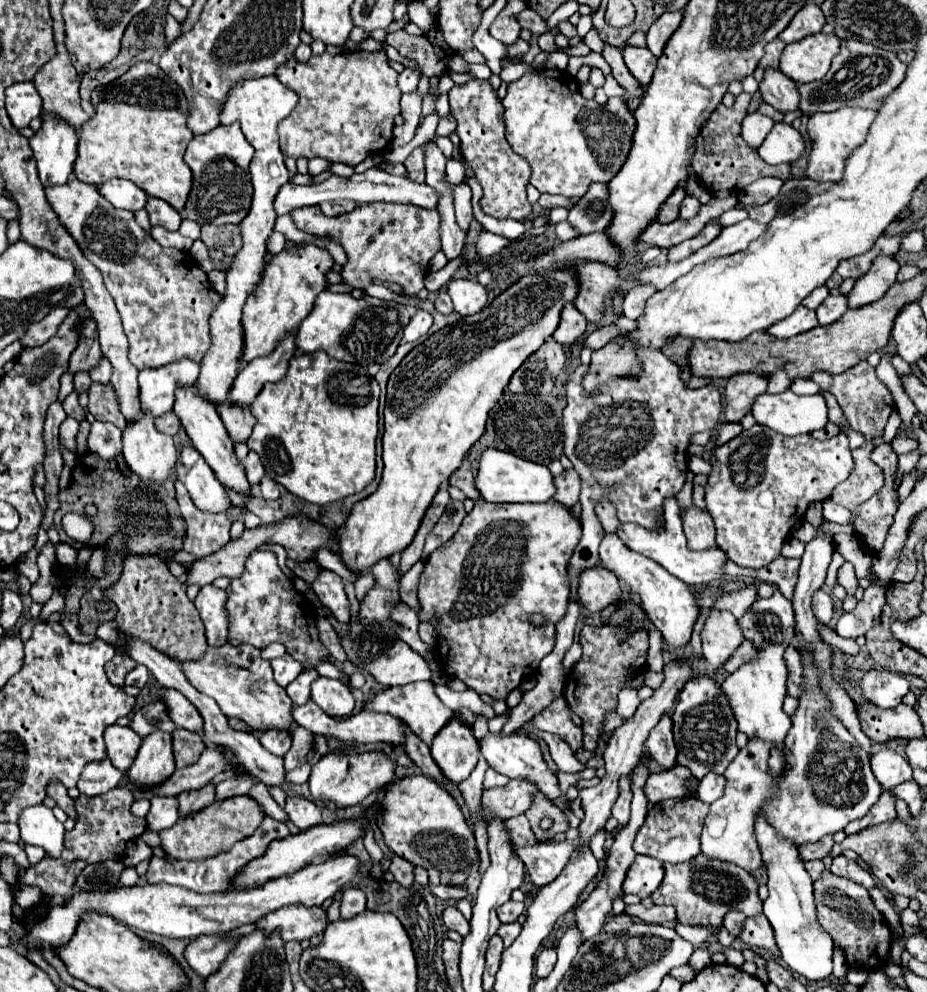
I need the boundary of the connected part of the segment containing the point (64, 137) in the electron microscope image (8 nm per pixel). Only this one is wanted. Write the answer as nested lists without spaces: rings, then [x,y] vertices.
[[[41,113],[43,129],[31,137],[31,149],[43,187],[65,185],[77,159],[77,133],[53,113]]]

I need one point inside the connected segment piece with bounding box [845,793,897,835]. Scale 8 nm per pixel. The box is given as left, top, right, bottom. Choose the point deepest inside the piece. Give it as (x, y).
(884, 810)

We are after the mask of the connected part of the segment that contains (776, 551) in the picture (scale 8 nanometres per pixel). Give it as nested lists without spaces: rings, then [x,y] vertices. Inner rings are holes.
[[[753,425],[751,429],[743,431],[741,435],[737,435],[735,439],[731,439],[729,443],[725,445],[719,445],[713,453],[713,471],[709,475],[709,481],[707,481],[707,487],[705,487],[705,503],[707,503],[707,509],[715,521],[715,527],[717,527],[717,545],[729,555],[729,559],[733,559],[737,565],[741,567],[749,567],[749,569],[761,569],[761,567],[767,567],[771,561],[775,561],[779,555],[781,555],[781,547],[787,539],[789,532],[796,523],[796,517],[804,515],[807,508],[813,503],[813,501],[825,501],[833,487],[839,485],[841,481],[845,481],[853,469],[853,459],[851,459],[851,449],[849,449],[849,439],[839,433],[835,435],[833,439],[827,439],[827,441],[819,441],[819,439],[813,439],[811,435],[795,435],[795,437],[787,437],[783,433],[777,433],[769,427],[763,427],[763,425]]]

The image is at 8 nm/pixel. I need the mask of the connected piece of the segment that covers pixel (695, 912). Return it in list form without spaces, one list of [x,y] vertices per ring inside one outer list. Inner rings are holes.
[[[701,855],[687,863],[665,863],[665,877],[651,895],[655,905],[673,905],[681,925],[721,925],[723,915],[731,909],[753,917],[763,911],[763,901],[757,895],[757,881],[741,867],[723,861],[709,861]]]

